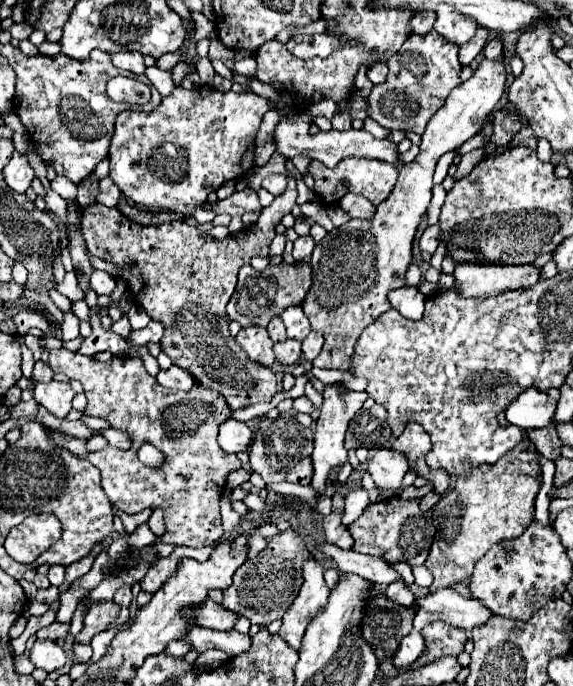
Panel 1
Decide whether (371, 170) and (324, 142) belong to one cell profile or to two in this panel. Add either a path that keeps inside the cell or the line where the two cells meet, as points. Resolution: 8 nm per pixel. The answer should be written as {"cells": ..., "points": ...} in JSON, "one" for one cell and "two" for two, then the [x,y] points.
{"cells":"two","points":[[313,160],[318,160],[329,168],[334,168],[339,162],[342,162],[342,159],[347,158],[379,159],[379,162],[395,165]]}

